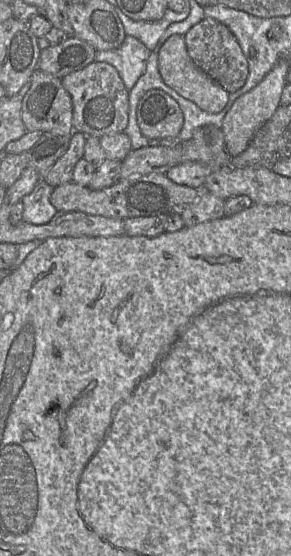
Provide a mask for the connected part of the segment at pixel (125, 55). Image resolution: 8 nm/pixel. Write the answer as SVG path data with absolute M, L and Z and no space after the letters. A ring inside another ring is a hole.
M127 35L122 45L114 50L97 51L94 61L105 62L112 65L121 77L126 89L129 91L136 84L140 76L146 71L146 65L151 51L137 38Z

